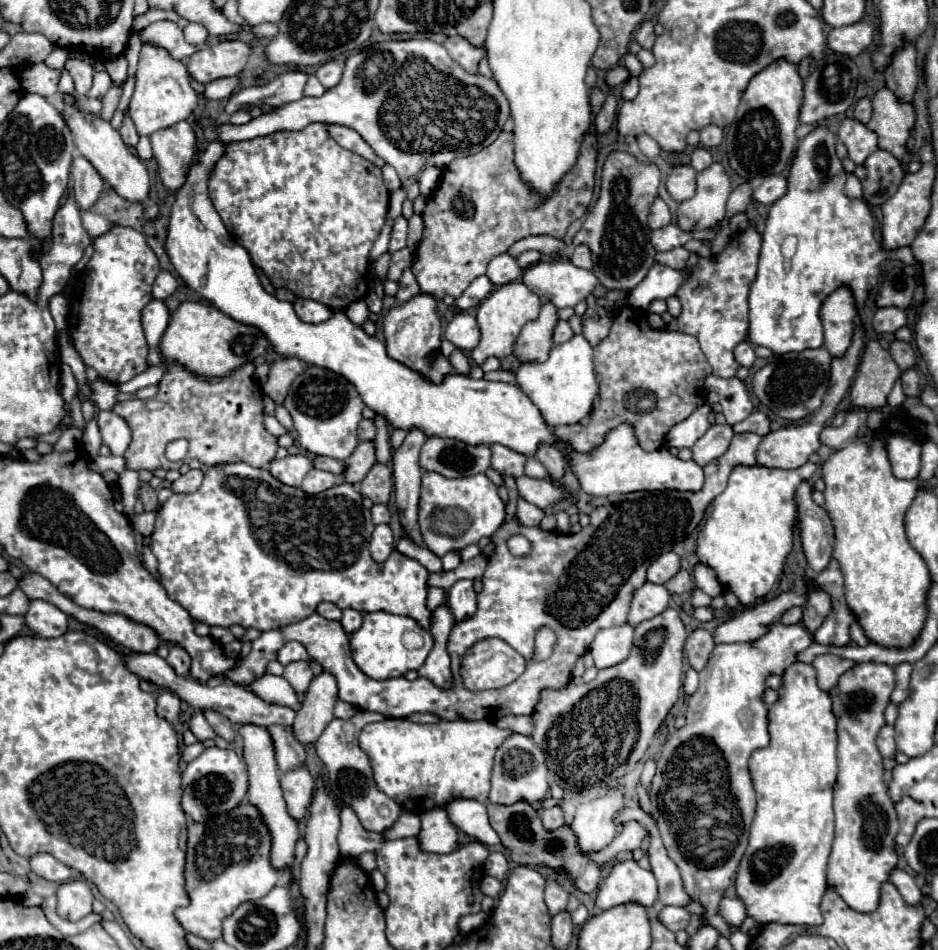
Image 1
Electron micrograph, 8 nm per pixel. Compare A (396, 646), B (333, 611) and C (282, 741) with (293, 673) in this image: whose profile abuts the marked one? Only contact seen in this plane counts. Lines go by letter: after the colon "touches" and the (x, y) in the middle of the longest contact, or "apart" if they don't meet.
A: apart
B: apart
C: apart

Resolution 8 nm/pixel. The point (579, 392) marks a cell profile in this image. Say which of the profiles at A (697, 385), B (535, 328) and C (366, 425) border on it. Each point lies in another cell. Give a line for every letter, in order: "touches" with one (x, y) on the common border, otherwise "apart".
A: touches (596, 379)
B: touches (539, 361)
C: apart

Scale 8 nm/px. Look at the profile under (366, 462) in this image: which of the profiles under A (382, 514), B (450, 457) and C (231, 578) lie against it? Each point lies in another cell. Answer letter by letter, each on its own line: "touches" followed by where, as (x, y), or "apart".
A: apart
B: apart
C: touches (350, 482)

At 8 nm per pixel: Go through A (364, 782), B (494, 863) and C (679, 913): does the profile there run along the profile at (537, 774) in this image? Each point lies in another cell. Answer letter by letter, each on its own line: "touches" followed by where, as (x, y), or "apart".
A: apart
B: apart
C: apart

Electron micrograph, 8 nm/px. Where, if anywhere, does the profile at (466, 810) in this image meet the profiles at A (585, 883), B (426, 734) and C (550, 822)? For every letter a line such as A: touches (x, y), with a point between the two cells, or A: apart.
A: touches (492, 826)
B: touches (467, 798)
C: apart

